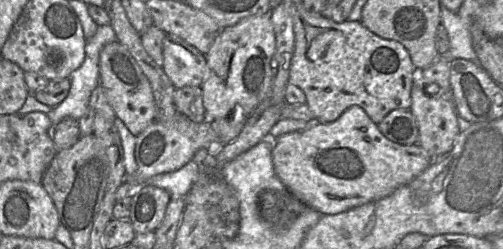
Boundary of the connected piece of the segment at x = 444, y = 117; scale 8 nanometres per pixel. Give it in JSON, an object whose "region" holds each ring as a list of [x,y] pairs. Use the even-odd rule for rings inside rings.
{"region":[[[417,75],[411,88],[411,107],[410,111],[414,116],[418,126],[417,144],[423,148],[432,159],[440,159],[448,154],[458,135],[459,126],[454,102],[451,98],[451,91],[444,92],[434,83],[426,84],[427,93],[434,93],[434,96],[427,95],[424,86]]]}

